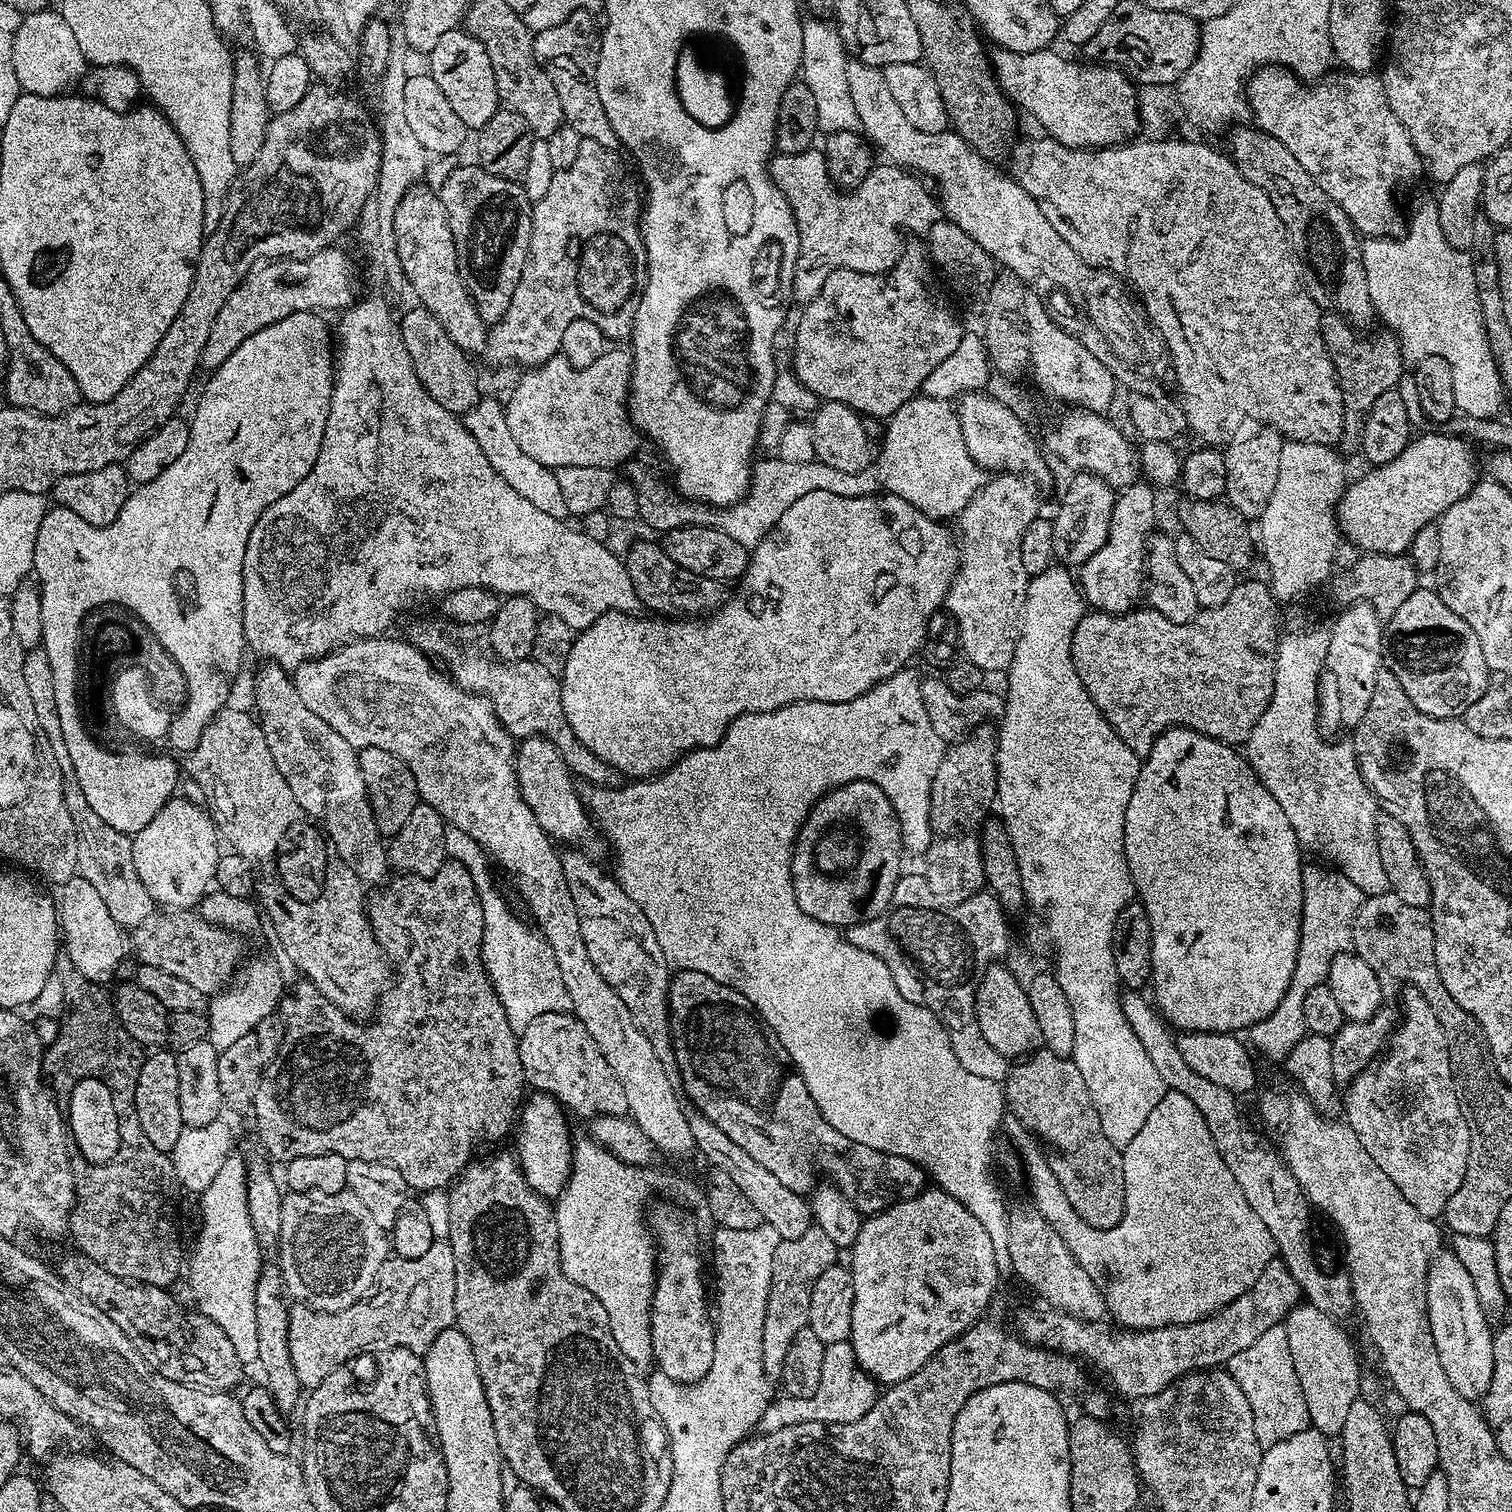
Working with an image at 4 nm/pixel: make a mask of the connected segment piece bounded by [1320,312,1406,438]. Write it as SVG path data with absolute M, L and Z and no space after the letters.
M1324 312L1320 317L1322 342L1328 349L1328 357L1334 362L1336 383L1344 395L1344 436L1359 437L1364 428L1364 417L1374 406L1374 398L1386 394L1386 390L1399 385L1400 375L1404 372L1406 361L1400 355L1400 343L1388 330L1380 330L1377 336L1364 336L1353 324L1337 312Z

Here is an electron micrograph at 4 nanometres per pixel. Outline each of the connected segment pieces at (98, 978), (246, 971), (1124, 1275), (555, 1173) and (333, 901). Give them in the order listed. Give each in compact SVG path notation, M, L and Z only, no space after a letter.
M80 875L72 876L69 882L61 885L59 892L58 926L63 932L65 952L70 955L75 969L84 978L96 983L107 983L107 979L115 974L124 956L124 948L126 952L126 940L125 937L124 940L122 938L123 929L110 916L110 910L99 896L98 890Z
M252 960L237 971L234 979L223 992L215 993L207 1001L208 1039L217 1052L226 1050L226 1046L238 1042L247 1032L254 1030L262 1018L273 1015L279 1009L282 999L280 992L280 972L268 960Z
M1165 1091L1162 1102L1154 1106L1154 1110L1146 1117L1146 1122L1142 1125L1142 1130L1138 1130L1138 1135L1132 1139L1125 1148L1122 1149L1124 1157L1124 1189L1126 1190L1126 1206L1122 1218L1112 1228L1090 1228L1080 1226L1076 1236L1070 1234L1064 1236L1064 1241L1069 1250L1074 1254L1074 1258L1090 1274L1090 1278L1097 1282L1102 1281L1102 1300L1108 1303L1108 1308L1112 1311L1112 1316L1117 1320L1119 1327L1124 1330L1135 1330L1141 1332L1147 1328L1161 1328L1171 1324L1189 1324L1198 1322L1204 1316L1212 1316L1218 1310L1225 1308L1234 1298L1246 1294L1262 1278L1262 1270L1266 1270L1266 1264L1272 1257L1277 1255L1274 1238L1270 1238L1270 1230L1266 1230L1266 1225L1254 1210L1250 1210L1250 1202L1242 1194L1238 1182L1234 1182L1234 1174L1226 1170L1226 1162L1218 1154L1214 1142L1210 1138L1210 1130L1206 1130L1206 1122L1202 1114L1198 1114L1198 1106L1186 1098L1186 1094Z
M533 1091L519 1109L515 1151L526 1182L530 1182L530 1186L540 1196L559 1197L568 1184L574 1153L574 1139L572 1140L572 1132L568 1129L568 1119L570 1116L564 1105L546 1092Z
M344 861L332 864L324 902L314 904L312 908L294 904L280 888L266 890L270 898L270 915L266 920L274 926L275 943L280 943L281 950L292 959L293 966L304 975L301 977L307 983L314 985L331 1004L353 1018L367 1017L390 984L388 957L374 938L364 890L365 885Z

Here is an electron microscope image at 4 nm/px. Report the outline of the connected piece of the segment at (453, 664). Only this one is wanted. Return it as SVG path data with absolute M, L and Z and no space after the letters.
M447 618L439 619L420 620L410 625L406 633L408 643L439 661L461 688L487 696L496 717L514 738L546 738L554 750L562 754L562 762L566 762L573 777L597 786L613 783L612 769L600 761L598 754L582 746L582 742L578 742L578 734L570 730L570 722L566 722L566 710L562 710L562 690L557 676L550 674L550 670L542 670L542 666L538 666L531 658L518 662L499 660L488 641L487 623L466 625Z

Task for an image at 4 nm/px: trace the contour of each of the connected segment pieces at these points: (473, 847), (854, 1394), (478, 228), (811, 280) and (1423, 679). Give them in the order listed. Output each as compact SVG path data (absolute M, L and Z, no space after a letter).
M449 827L444 850L453 861L466 866L466 870L470 870L474 878L484 919L480 956L484 960L485 972L496 987L496 993L512 1029L519 1034L526 1030L526 1026L530 1026L530 1022L534 1022L534 1018L542 1014L568 1012L572 1006L570 994L566 992L552 949L539 931L528 932L527 926L512 913L511 906L504 901L503 894L492 885L492 876L488 873L490 860L485 849L481 848L474 838L470 838L470 834Z
M848 1340L824 1345L822 1358L822 1378L818 1382L818 1390L810 1398L794 1398L787 1394L773 1399L766 1406L758 1425L761 1433L777 1432L786 1426L818 1422L822 1425L849 1424L858 1422L862 1414L866 1414L876 1404L878 1395L877 1381L860 1369L860 1363Z
M479 166L454 169L438 188L438 195L448 215L450 234L454 234L460 273L478 314L485 324L497 324L510 310L510 298L514 298L522 266L526 266L533 203L528 200L523 183L498 178Z
M815 147L798 154L776 154L769 160L768 174L786 198L798 228L798 258L792 279L792 300L797 305L818 298L822 282L839 268L875 276L889 272L904 250L904 232L923 237L941 219L937 197L919 175L895 164L881 165L873 167L857 188L841 190L832 183L823 151Z
M1416 587L1414 594L1410 594L1410 598L1406 598L1406 602L1402 602L1402 606L1398 606L1398 610L1394 610L1394 614L1387 617L1386 623L1383 625L1383 663L1392 671L1394 678L1398 678L1398 682L1402 682L1402 690L1406 690L1410 702L1414 702L1414 706L1418 706L1418 710L1422 710L1422 714L1430 714L1439 720L1454 720L1463 717L1464 712L1470 710L1470 706L1474 706L1474 702L1478 702L1478 698L1482 698L1482 694L1488 689L1490 683L1490 669L1482 654L1482 642L1478 642L1478 634L1474 634L1474 630L1470 630L1470 626L1466 626L1464 619L1458 614L1454 614L1454 610L1450 610L1450 606L1446 606L1446 602L1442 602L1440 595L1431 587Z

